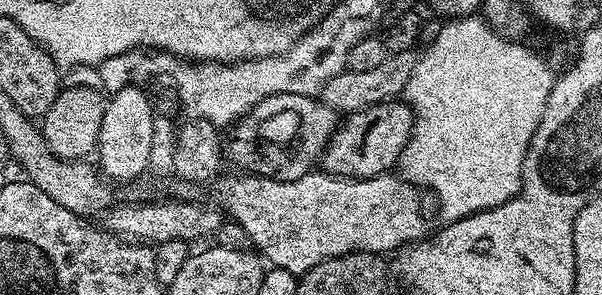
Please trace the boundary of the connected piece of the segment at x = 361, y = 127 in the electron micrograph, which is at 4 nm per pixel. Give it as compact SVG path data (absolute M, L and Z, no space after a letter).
M403 101L378 103L369 109L350 112L327 142L321 160L322 170L343 179L368 179L390 172L398 164L413 133L414 121L414 113Z

